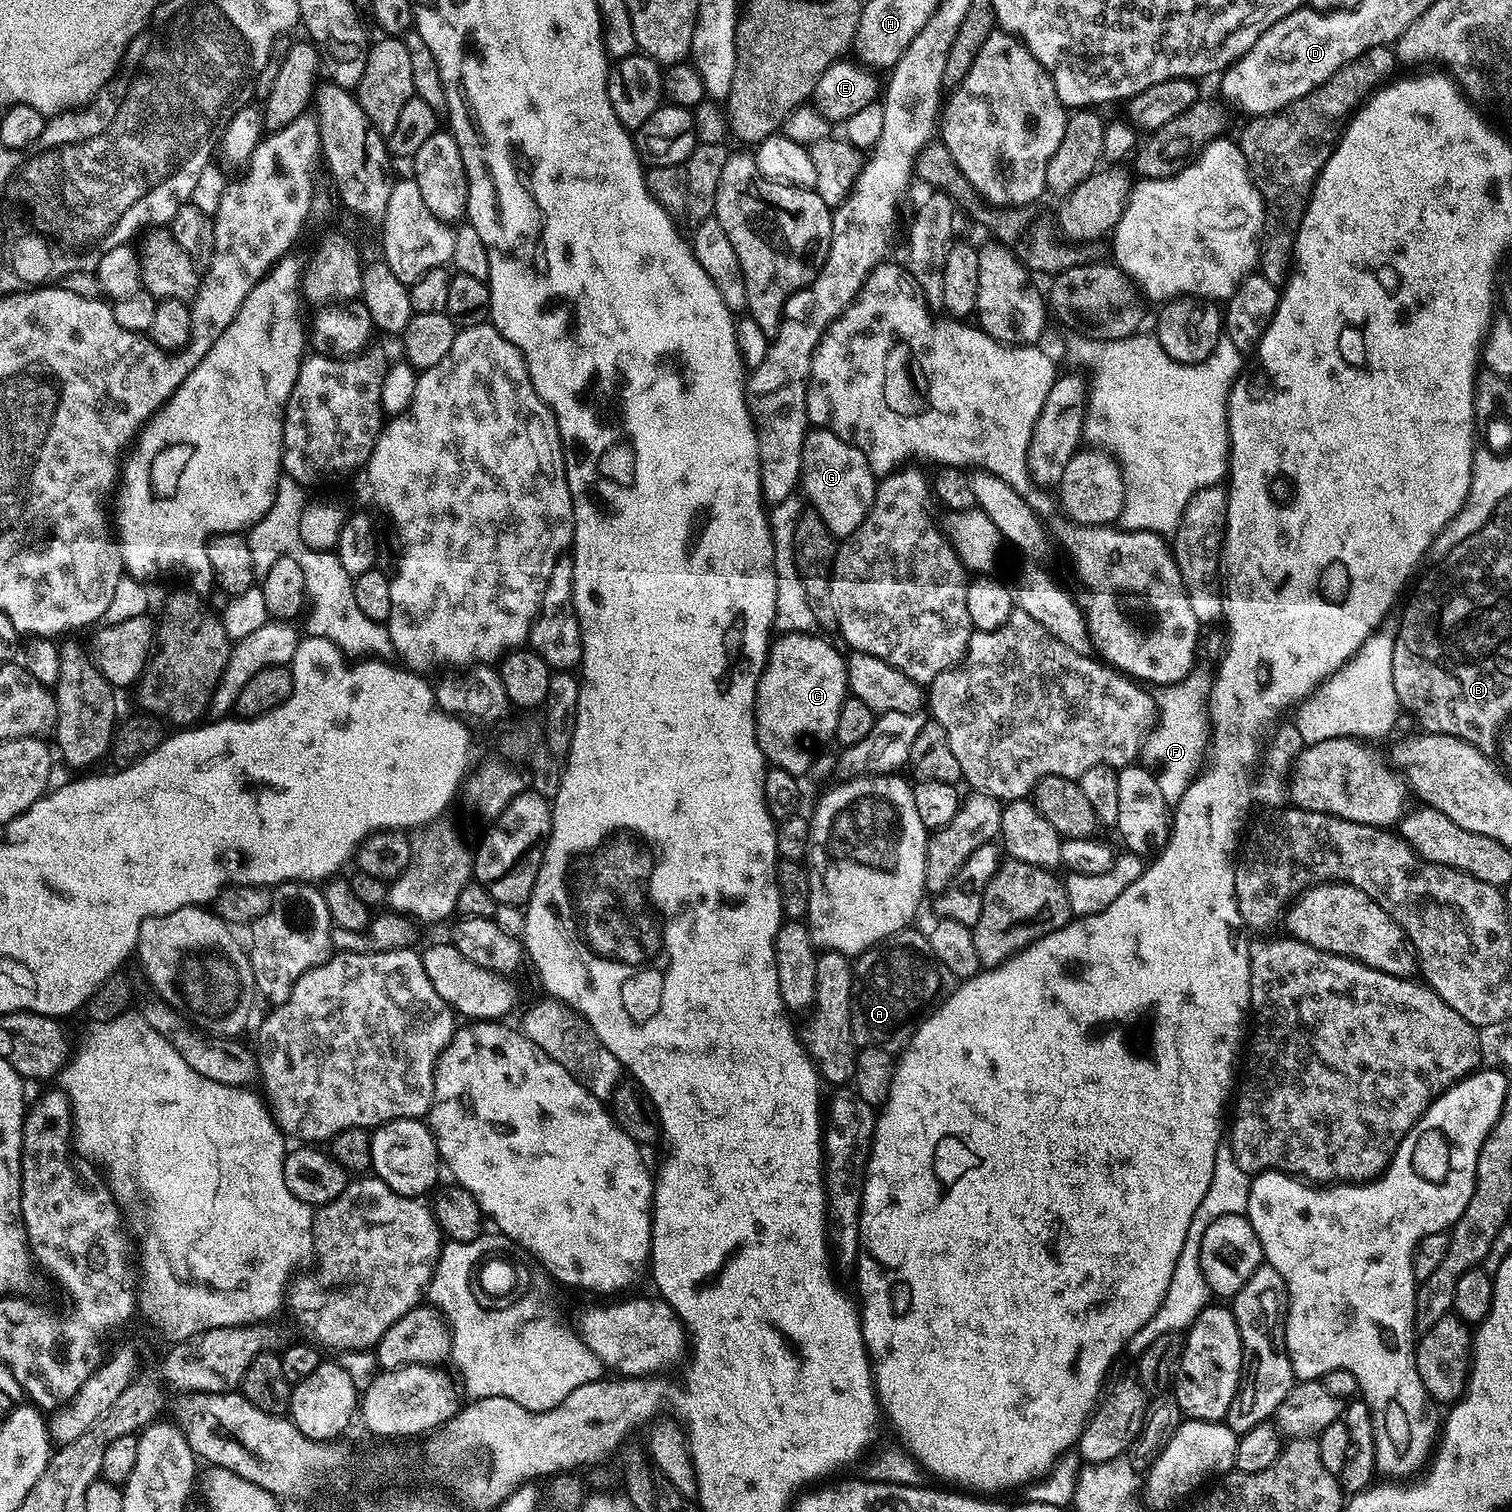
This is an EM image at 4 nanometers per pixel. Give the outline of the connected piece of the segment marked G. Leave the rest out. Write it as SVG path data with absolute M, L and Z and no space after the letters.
M813 427L802 446L802 470L799 487L808 495L807 503L826 522L830 534L843 538L854 534L870 514L878 477L870 470L862 450L850 446L838 434Z

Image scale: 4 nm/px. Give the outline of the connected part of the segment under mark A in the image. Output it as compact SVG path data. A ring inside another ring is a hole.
M909 926L903 932L896 932L883 944L855 957L850 1026L860 1048L903 1053L919 1032L922 1022L957 991L956 977L938 962L938 954L934 954L927 935L914 929Z

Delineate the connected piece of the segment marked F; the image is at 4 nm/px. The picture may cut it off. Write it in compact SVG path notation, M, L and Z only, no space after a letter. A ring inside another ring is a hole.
M1193 674L1180 683L1165 685L1155 693L1157 725L1145 741L1142 756L1146 758L1145 765L1155 774L1158 790L1170 808L1181 800L1192 780L1199 775L1206 758L1210 744L1209 689L1209 681Z

